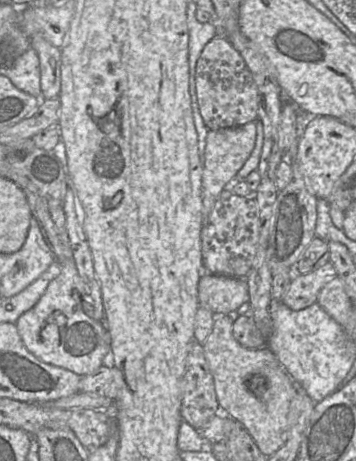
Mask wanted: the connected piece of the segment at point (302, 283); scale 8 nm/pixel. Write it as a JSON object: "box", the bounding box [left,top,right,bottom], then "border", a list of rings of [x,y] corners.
{"box":[281,262,335,311],"border":[[[328,262],[315,271],[294,276],[281,301],[294,311],[305,309],[317,302],[321,288],[335,275],[333,265]]]}

